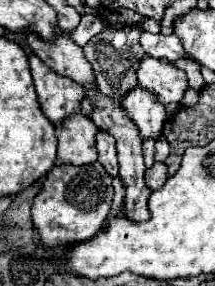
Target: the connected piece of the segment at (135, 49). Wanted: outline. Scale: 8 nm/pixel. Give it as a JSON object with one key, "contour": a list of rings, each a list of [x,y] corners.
{"contour":[[[132,26],[102,30],[100,34],[96,34],[84,46],[84,54],[86,54],[88,62],[92,64],[94,76],[98,80],[98,88],[102,90],[102,94],[106,94],[106,96],[110,96],[118,102],[122,102],[126,92],[134,88],[134,84],[136,84],[136,66],[146,56],[142,46],[140,46],[140,34],[142,34],[142,30],[132,28]]]}

